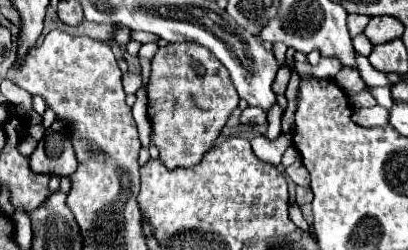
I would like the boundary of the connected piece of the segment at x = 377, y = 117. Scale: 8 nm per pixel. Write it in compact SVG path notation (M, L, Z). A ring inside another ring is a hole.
M373 106L373 108L359 108L353 112L353 122L365 128L375 128L375 126L387 126L389 124L389 110L383 106Z

